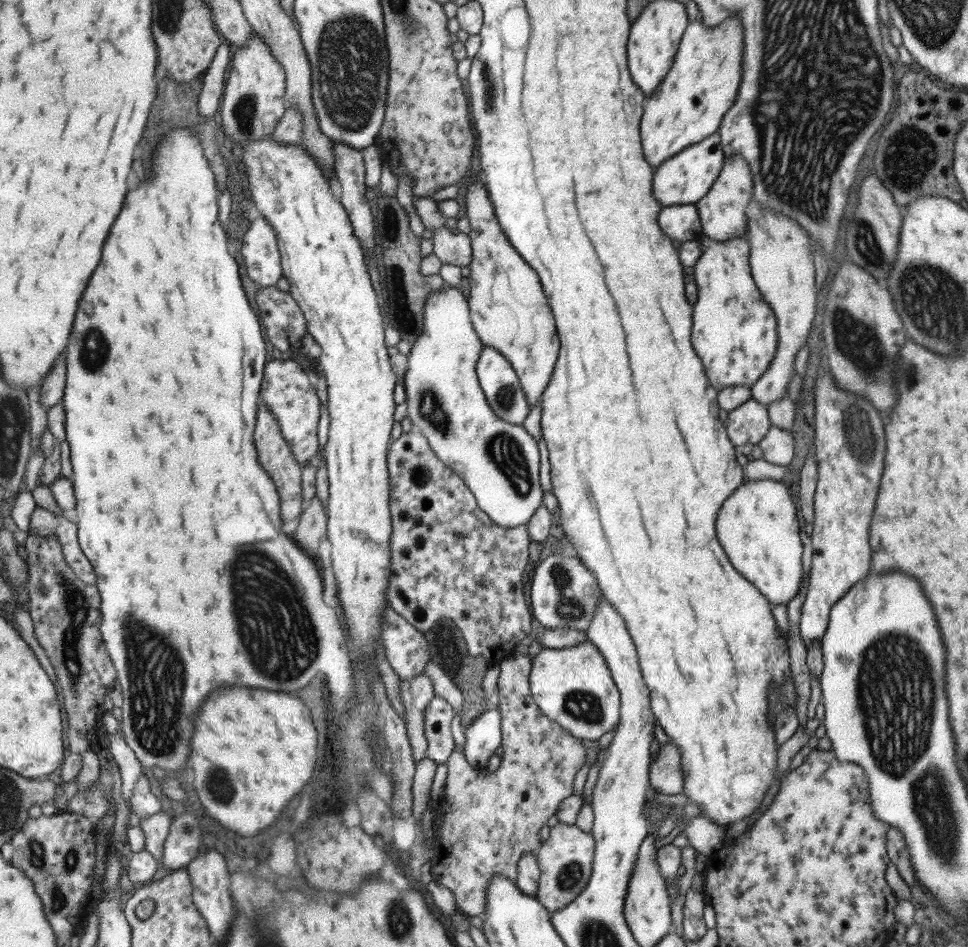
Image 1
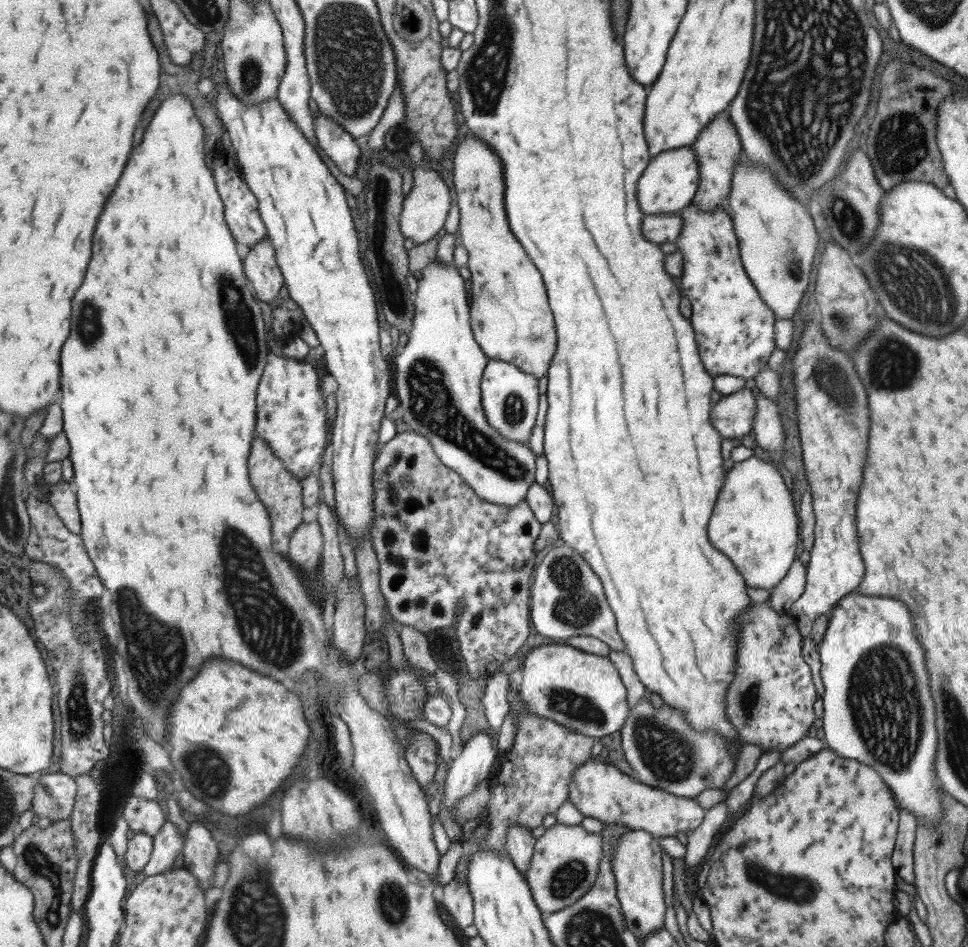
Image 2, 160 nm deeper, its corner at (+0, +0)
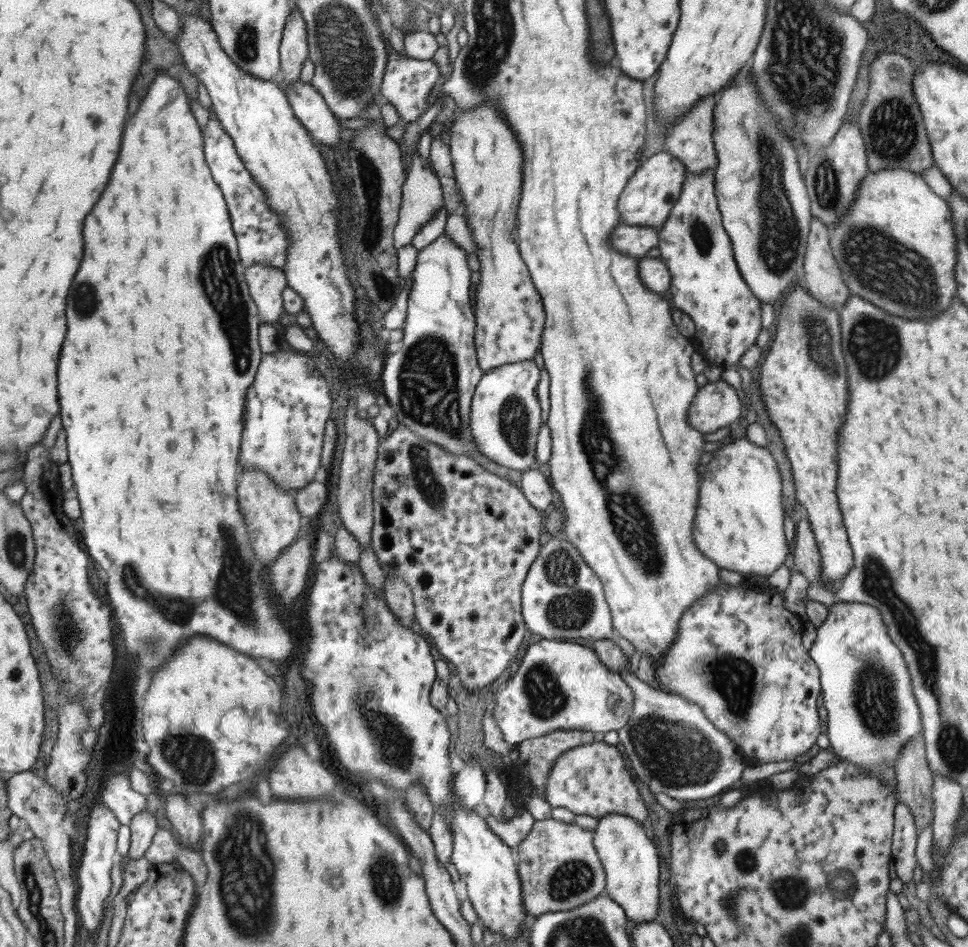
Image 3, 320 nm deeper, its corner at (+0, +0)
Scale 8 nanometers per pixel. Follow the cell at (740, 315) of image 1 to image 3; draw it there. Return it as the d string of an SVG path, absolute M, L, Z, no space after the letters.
M687 173L683 188L673 203L666 220L658 230L658 258L665 263L670 276L669 294L671 305L689 316L694 324L691 341L695 351L708 363L720 368L728 368L738 363L739 357L749 346L755 345L755 337L761 328L759 304L761 303L749 291L739 274L732 255L729 237L721 225L717 198L714 192L714 174Z

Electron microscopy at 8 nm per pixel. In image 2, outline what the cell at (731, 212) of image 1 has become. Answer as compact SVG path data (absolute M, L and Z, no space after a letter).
M721 112L706 124L696 140L688 147L694 152L699 165L699 186L691 203L703 212L714 211L723 200L727 200L731 188L731 174L735 164L739 162L738 156L742 148L736 128L731 124L728 116Z

